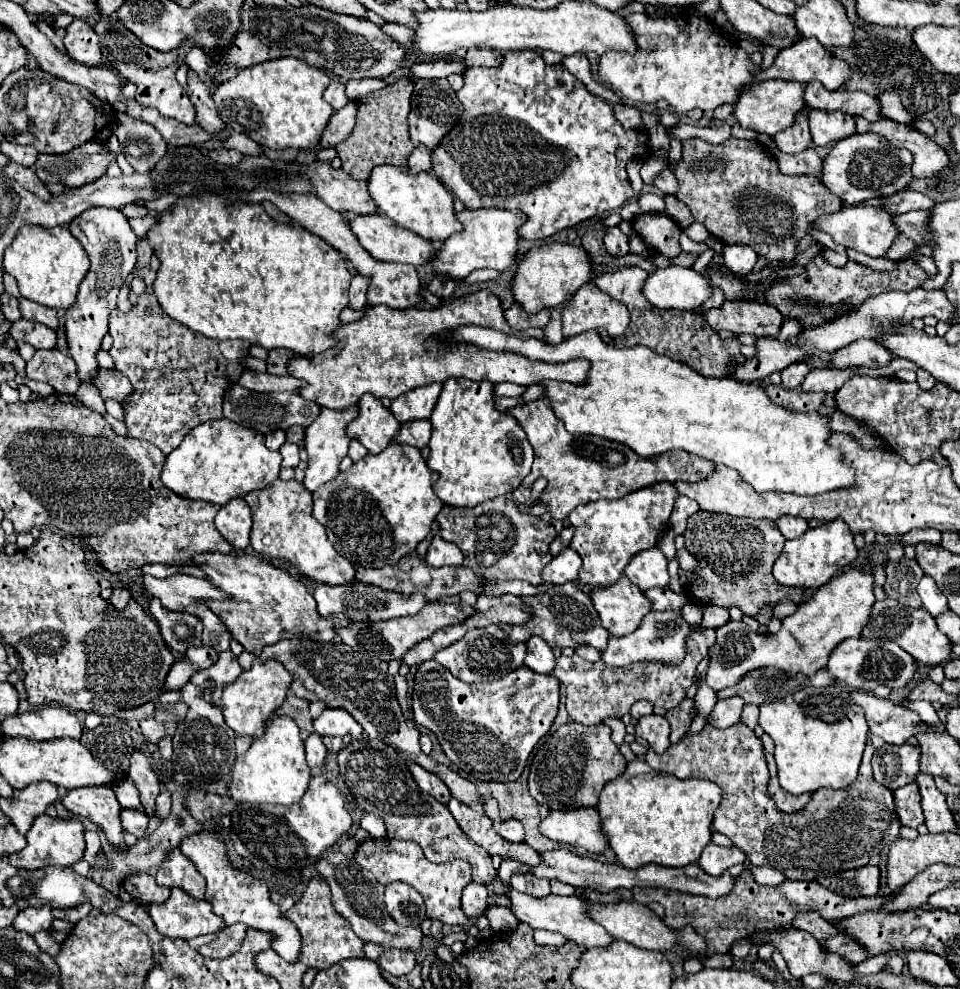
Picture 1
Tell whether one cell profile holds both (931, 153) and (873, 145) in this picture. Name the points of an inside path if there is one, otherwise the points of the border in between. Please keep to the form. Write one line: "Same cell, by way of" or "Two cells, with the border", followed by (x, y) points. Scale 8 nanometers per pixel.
Two cells, with the border (857, 132), (861, 134), (875, 133), (887, 139), (888, 143), (893, 145), (893, 148), (907, 149), (913, 157), (911, 162), (913, 178)

